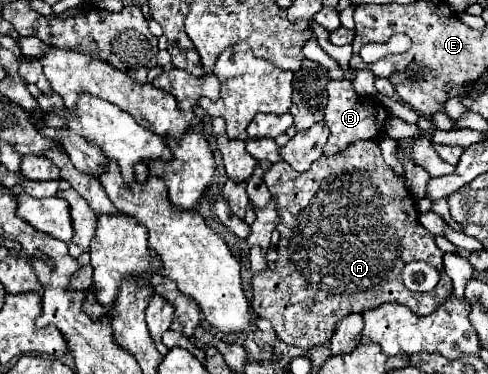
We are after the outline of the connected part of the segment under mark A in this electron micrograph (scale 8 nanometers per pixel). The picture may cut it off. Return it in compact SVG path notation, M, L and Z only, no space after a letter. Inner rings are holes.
M357 141L357 143L353 143L351 147L347 147L345 153L335 155L333 159L321 155L321 157L311 165L311 169L305 171L305 173L297 173L297 171L295 171L293 167L289 167L285 161L273 163L271 169L265 171L263 181L265 181L265 185L269 187L271 195L273 195L273 197L277 199L277 203L279 203L281 221L279 221L279 225L277 225L277 231L281 233L281 241L279 241L279 247L277 247L279 259L275 261L275 269L267 269L267 271L261 271L261 273L255 273L255 275L253 275L253 301L251 301L251 305L253 305L253 309L255 309L255 313L257 313L259 317L265 317L265 319L271 321L271 325L273 325L277 337L279 337L281 341L285 341L287 345L295 345L295 347L301 347L301 349L309 349L309 347L315 347L315 345L327 345L327 343L329 343L329 335L333 335L333 327L337 325L337 319L343 319L343 317L349 315L349 313L365 313L365 311L375 309L375 307L379 307L379 305L383 305L383 303L389 303L389 301L391 301L391 303L401 303L401 305L409 307L411 311L415 311L417 315L429 315L429 313L437 307L437 303L441 303L441 299L447 299L447 295L451 293L453 285L451 285L451 279L447 277L447 273L445 273L445 269L443 269L443 253L441 253L441 249L435 245L433 235L429 235L429 231L425 231L425 227L421 227L421 223L417 223L417 215L419 215L419 211L417 211L417 201L415 201L413 195L409 193L409 189L407 189L407 185L405 185L405 179L397 177L397 175L393 173L393 169L383 161L381 149L379 149L377 143L373 143L373 141ZM421 259L423 259L425 263L433 265L433 267L439 271L439 275L441 275L437 287L435 287L433 291L429 291L429 293L413 293L413 291L405 289L405 287L403 287L403 281L401 281L401 269L405 267L405 263L421 261Z

